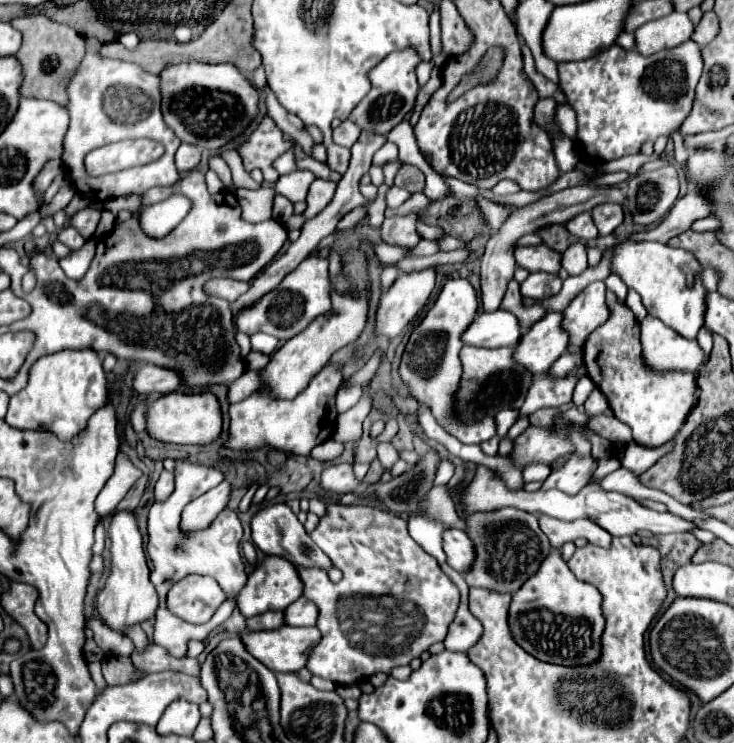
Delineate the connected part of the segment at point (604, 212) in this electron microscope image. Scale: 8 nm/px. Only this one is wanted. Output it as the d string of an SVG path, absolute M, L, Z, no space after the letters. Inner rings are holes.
M603 203L603 205L597 205L593 207L591 211L593 215L593 221L599 229L599 235L609 235L613 233L621 223L623 223L623 207L617 205L617 203Z

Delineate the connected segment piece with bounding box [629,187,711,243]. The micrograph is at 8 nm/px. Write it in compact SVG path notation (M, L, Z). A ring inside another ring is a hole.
M689 187L685 197L681 197L671 207L667 217L657 227L649 227L647 231L631 233L629 239L631 241L667 243L671 237L677 237L681 231L687 231L695 219L701 219L707 215L711 215L709 203L705 203L705 199L703 199L701 191L697 191L697 187Z

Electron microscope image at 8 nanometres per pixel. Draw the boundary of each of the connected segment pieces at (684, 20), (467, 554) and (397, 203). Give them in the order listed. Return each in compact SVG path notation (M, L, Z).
M669 13L661 19L641 25L635 31L635 47L641 55L653 55L661 49L671 49L689 39L693 33L693 23L687 13Z
M461 529L443 531L443 551L447 555L447 565L459 573L465 573L469 563L473 563L473 545Z
M391 187L389 193L387 193L387 205L389 205L389 209L397 209L397 207L401 207L409 197L411 197L409 191L399 189L399 187Z

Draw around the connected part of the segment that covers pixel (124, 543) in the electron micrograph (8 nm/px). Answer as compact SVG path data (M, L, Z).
M117 509L109 525L109 551L111 551L111 571L105 587L99 591L99 613L111 629L121 631L125 625L141 623L155 615L157 593L149 581L149 567L143 553L143 537L133 511Z

